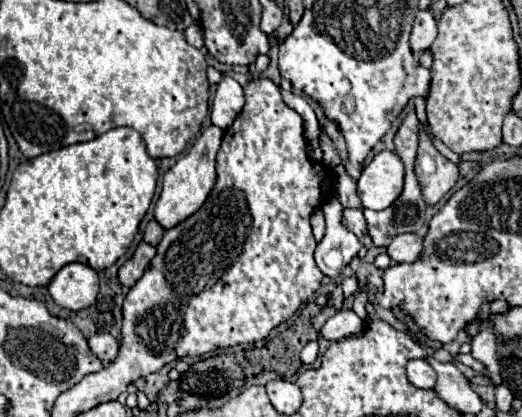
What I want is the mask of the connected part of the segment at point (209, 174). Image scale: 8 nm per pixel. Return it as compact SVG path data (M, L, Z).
M208 126L206 130L202 130L202 134L196 138L194 146L190 148L190 152L186 152L166 174L164 174L164 186L160 192L160 198L154 206L154 218L158 224L162 224L164 230L174 228L176 224L180 224L182 220L190 218L208 198L208 194L212 192L214 184L216 184L216 154L220 150L220 142L222 142L222 130L216 126Z

